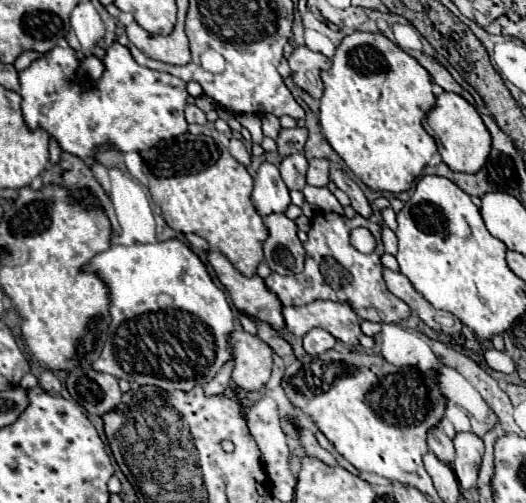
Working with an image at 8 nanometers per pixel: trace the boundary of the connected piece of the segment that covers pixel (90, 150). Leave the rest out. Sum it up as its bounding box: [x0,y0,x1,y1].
[20,42,188,160]

